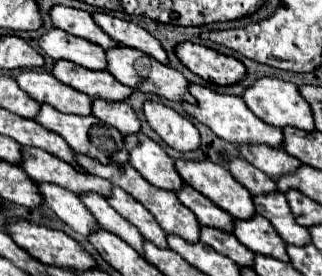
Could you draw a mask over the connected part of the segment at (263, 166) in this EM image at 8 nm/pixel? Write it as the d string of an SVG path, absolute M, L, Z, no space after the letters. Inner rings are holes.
M241 145L239 149L243 159L267 173L271 179L279 179L301 167L301 161L291 157L285 149L271 149L265 145Z

